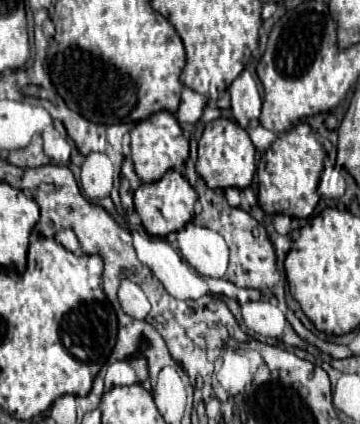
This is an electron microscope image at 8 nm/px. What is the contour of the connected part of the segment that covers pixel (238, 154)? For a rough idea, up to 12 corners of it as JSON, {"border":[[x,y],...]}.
{"border":[[218,117],[198,141],[210,189],[244,189],[256,171],[246,129]]}

